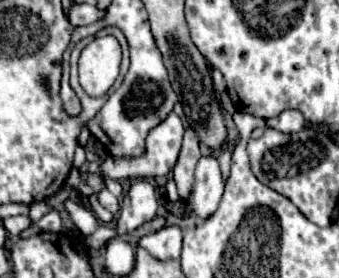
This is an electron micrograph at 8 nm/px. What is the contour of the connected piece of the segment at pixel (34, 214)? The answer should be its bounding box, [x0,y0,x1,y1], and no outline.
[28,202,52,224]

